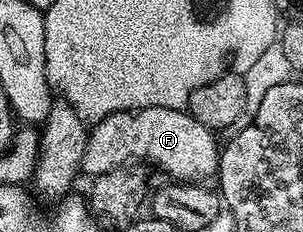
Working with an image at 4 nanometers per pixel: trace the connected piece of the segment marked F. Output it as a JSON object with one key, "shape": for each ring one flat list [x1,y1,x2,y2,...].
{"shape":[[141,108,113,112,90,127,81,170,84,175,98,176,128,165,132,160,139,164,152,162,172,174,172,179,195,184,218,171,221,146,215,143,215,138,216,135,187,110]]}

